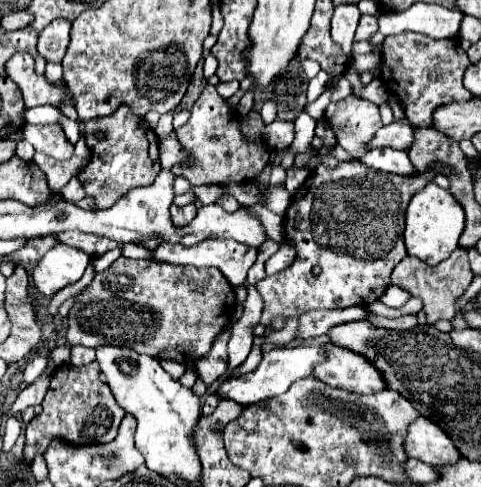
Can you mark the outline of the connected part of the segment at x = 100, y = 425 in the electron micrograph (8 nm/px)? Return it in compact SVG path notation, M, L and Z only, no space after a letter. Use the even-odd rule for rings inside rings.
M70 363L60 365L54 375L50 389L42 401L42 415L32 419L26 427L26 459L32 461L36 453L44 453L54 437L68 439L70 443L108 443L116 437L116 429L126 411L110 395L108 385L100 379L100 365L88 363L74 367Z

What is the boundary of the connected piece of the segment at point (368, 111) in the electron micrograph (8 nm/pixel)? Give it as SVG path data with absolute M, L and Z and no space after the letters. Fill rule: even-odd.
M356 95L330 103L324 117L336 133L340 147L354 159L360 159L368 151L366 143L382 127L378 107Z

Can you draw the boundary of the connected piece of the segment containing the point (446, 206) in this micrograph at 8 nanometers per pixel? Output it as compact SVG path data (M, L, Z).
M428 183L422 191L418 191L412 197L406 209L406 231L404 231L408 255L414 255L430 265L436 265L448 259L450 253L458 247L462 231L464 231L464 209L450 191L438 187L436 183Z

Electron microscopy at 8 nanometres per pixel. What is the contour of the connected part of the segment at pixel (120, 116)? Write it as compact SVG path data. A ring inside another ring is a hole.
M120 107L110 117L100 117L87 121L85 135L87 145L92 149L90 163L78 173L78 181L82 183L88 197L96 201L96 209L112 207L120 195L128 189L152 185L154 177L160 171L158 151L156 151L156 133L146 125L146 121L138 115L132 115L128 107ZM96 133L105 134L104 141L100 143Z

